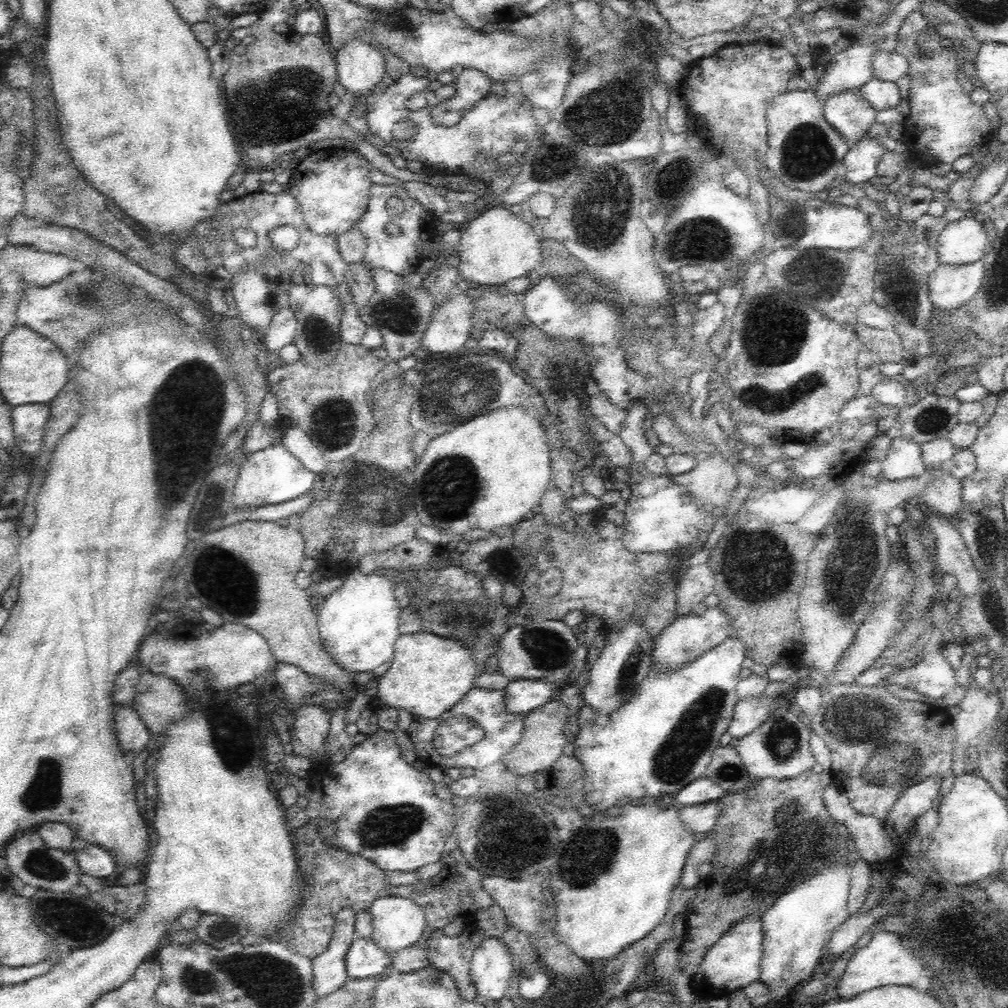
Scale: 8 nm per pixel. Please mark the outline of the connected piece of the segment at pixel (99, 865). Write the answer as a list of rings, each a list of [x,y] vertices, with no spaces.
[[[87,844],[84,849],[74,853],[80,870],[88,876],[111,881],[119,871],[114,855],[104,847]]]

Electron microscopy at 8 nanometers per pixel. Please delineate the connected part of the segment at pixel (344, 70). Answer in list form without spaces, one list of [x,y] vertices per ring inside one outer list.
[[[362,39],[346,42],[334,56],[338,83],[356,97],[374,90],[386,74],[382,54]]]

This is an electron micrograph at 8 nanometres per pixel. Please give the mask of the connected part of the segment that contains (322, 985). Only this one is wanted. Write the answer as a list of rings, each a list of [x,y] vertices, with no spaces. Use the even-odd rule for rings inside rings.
[[[342,908],[335,916],[332,938],[325,951],[312,959],[313,988],[317,1002],[338,991],[349,980],[346,954],[355,934],[355,911]]]

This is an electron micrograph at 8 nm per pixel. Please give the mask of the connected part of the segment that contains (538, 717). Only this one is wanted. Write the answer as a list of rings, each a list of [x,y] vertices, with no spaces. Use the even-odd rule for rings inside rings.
[[[550,700],[540,708],[526,714],[520,742],[516,746],[512,746],[510,752],[504,754],[501,759],[508,772],[514,772],[518,777],[526,777],[534,772],[540,772],[540,770],[549,772],[552,765],[563,755],[564,746],[567,744],[564,724],[568,722],[571,714],[569,708],[559,700]]]

